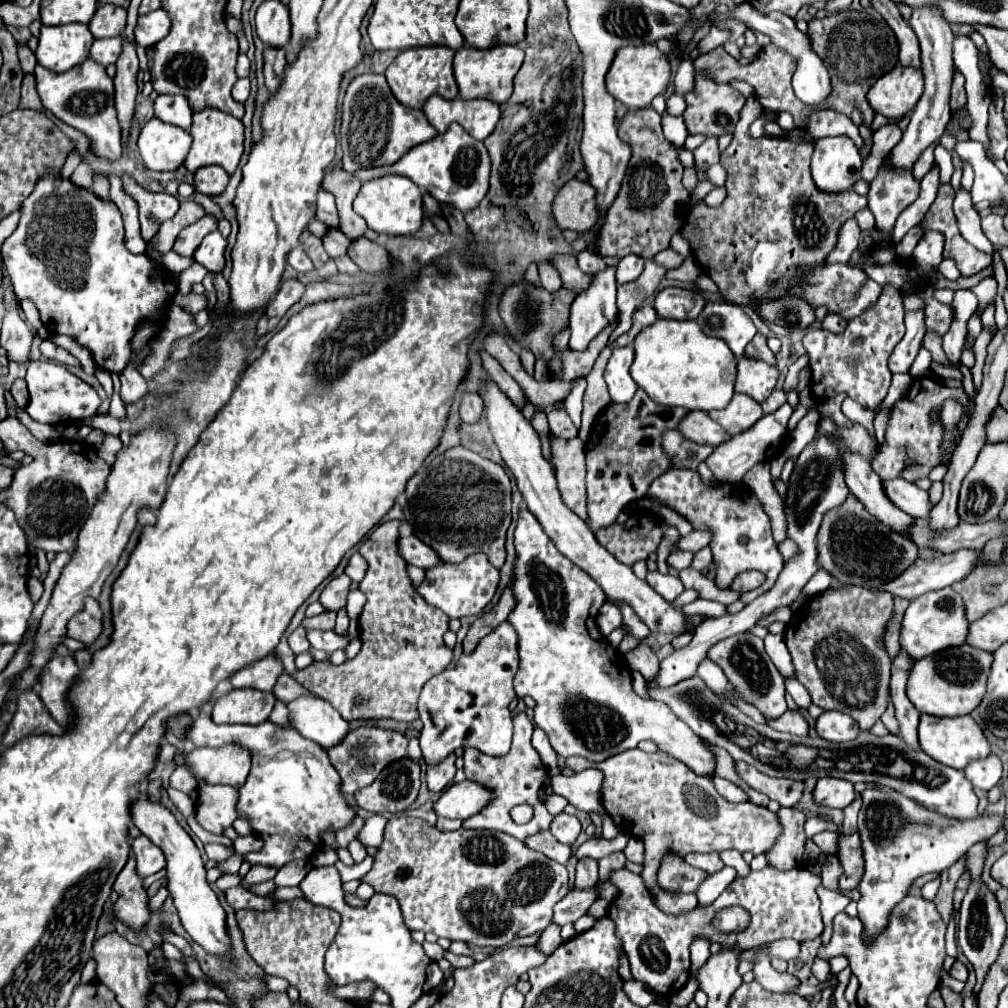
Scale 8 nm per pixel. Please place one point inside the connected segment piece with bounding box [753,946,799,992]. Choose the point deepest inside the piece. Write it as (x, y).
(765, 974)

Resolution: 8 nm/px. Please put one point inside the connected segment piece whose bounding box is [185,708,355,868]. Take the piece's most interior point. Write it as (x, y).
(292, 797)

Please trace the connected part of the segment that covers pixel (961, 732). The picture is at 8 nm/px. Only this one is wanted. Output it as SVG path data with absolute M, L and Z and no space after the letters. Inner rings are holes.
M921 714L919 744L925 754L929 754L933 760L947 764L951 768L965 768L969 762L981 760L991 754L989 742L987 742L981 726L971 716L937 718L937 716L929 716L929 714Z

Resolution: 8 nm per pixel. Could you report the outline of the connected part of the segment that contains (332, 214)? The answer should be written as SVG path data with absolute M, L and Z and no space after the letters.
M321 190L317 194L317 214L315 214L317 220L329 224L329 226L337 226L339 224L339 216L337 216L337 208L335 208L335 200L329 192Z

